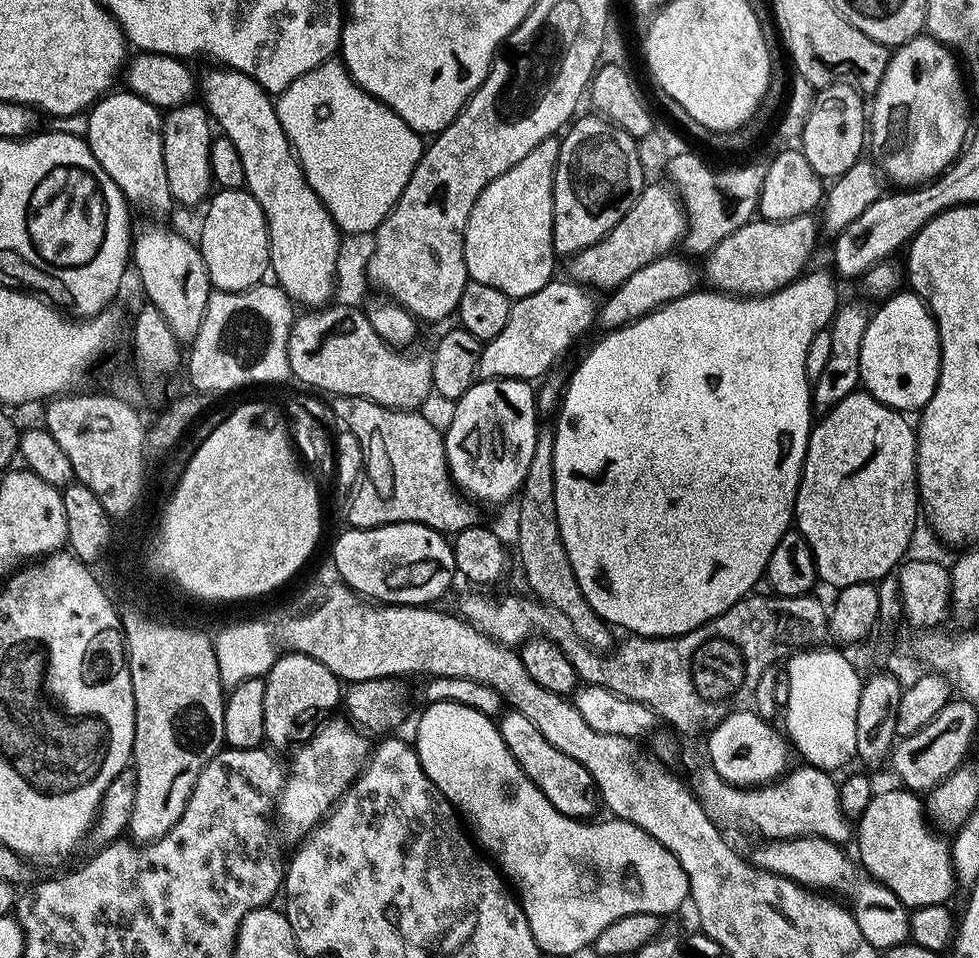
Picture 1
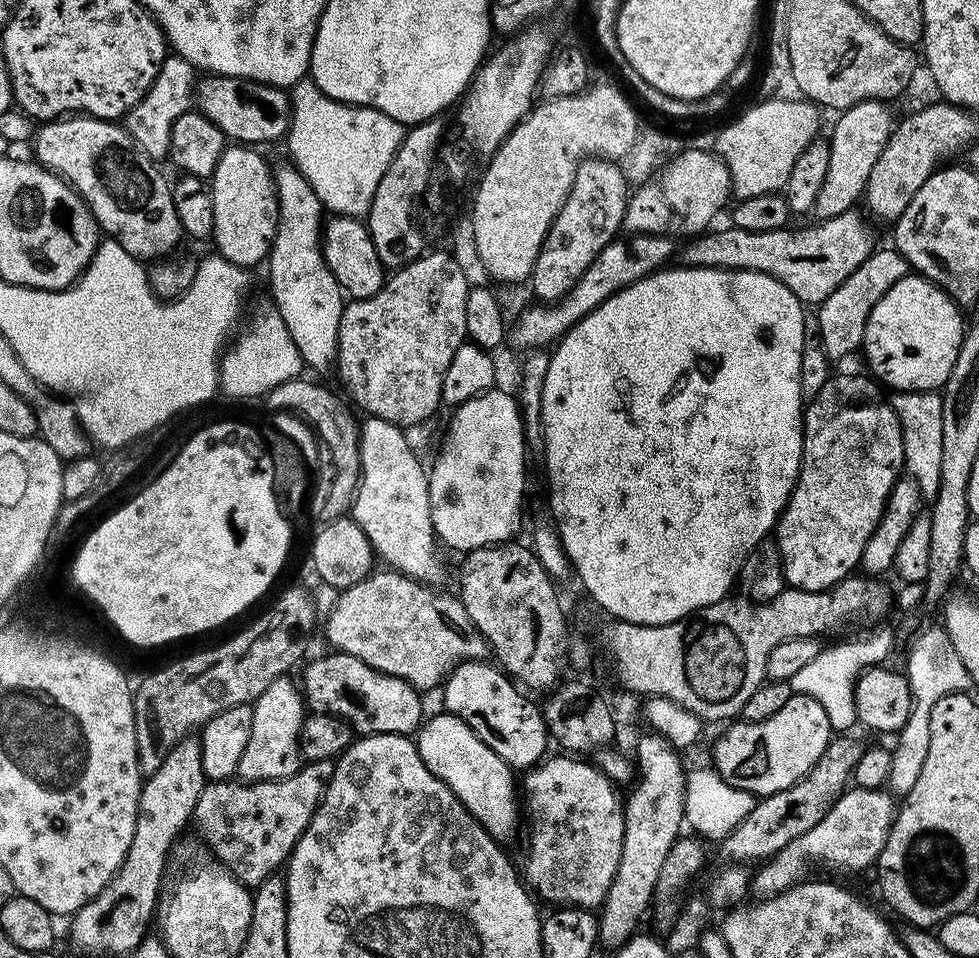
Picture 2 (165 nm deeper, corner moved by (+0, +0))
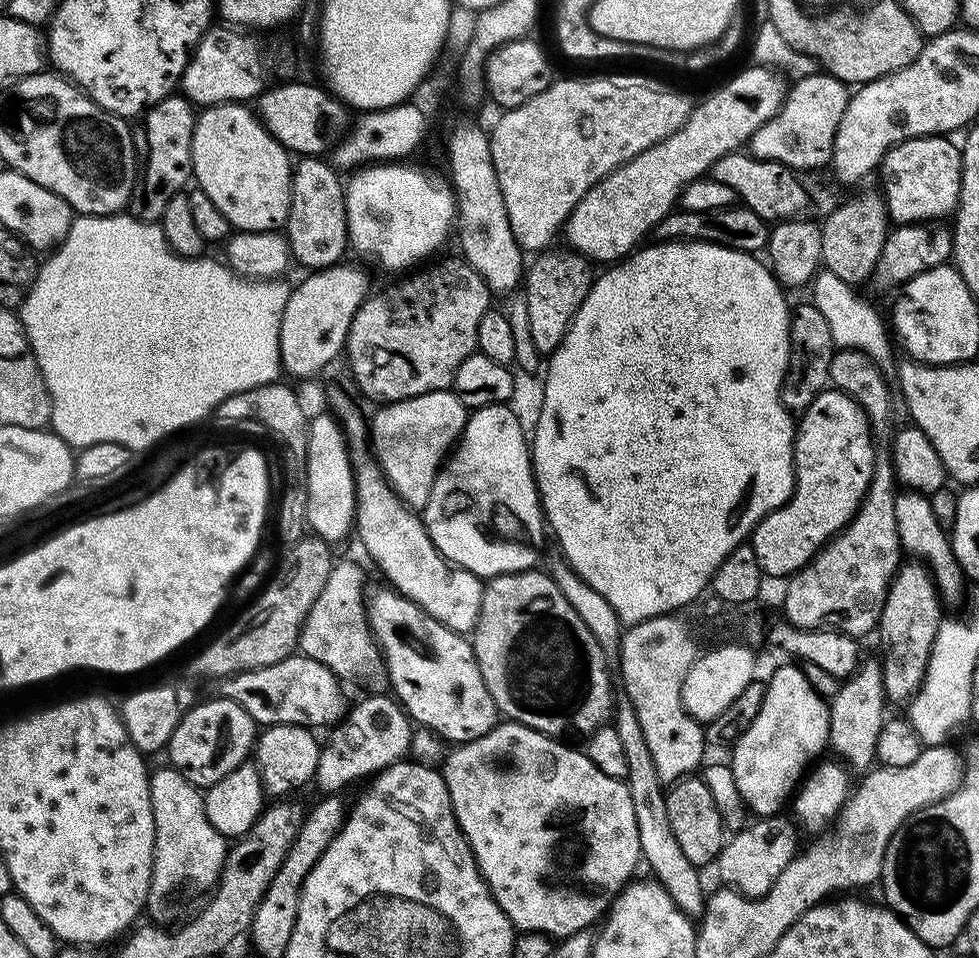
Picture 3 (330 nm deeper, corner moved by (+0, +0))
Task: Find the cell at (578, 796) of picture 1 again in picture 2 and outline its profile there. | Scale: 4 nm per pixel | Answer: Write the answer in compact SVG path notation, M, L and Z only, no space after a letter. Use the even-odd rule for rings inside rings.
M467 660L449 672L443 681L445 713L461 719L513 770L535 768L549 751L548 723L539 703L527 700L525 693L495 663ZM516 688L517 689L516 689ZM520 692L521 693L520 693ZM545 751L545 752L544 752ZM520 768L520 769L519 769Z

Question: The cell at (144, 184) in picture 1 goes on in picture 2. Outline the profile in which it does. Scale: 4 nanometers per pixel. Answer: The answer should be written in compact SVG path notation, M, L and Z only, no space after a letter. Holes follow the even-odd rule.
M175 54L165 56L160 73L154 78L148 93L123 117L123 127L127 128L136 145L152 160L160 162L163 156L165 159L169 155L172 146L170 130L174 126L174 118L182 118L182 114L193 107L197 79L197 69L186 62L186 58Z

